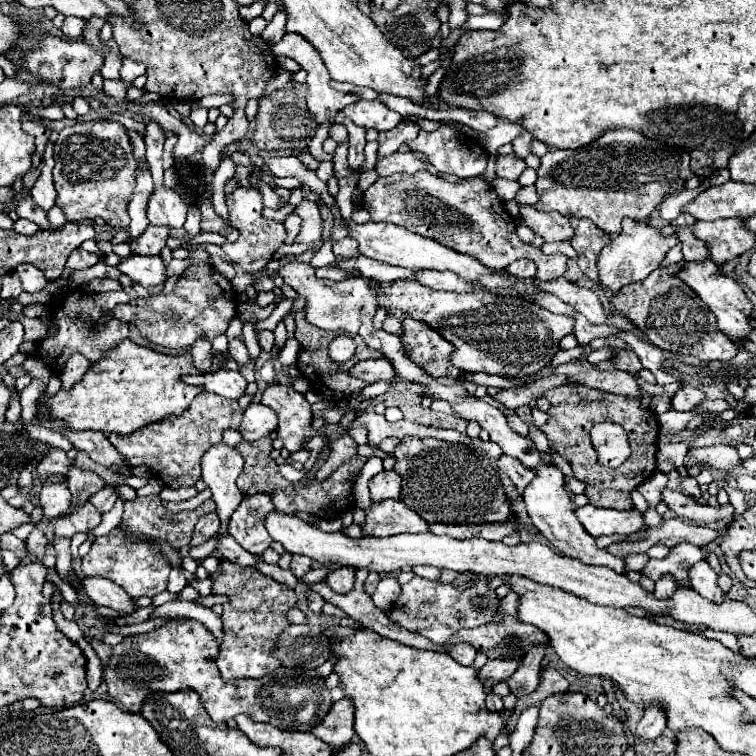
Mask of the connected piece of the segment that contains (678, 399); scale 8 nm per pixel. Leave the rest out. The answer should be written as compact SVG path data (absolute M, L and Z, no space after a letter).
M682 385L676 395L672 397L672 409L676 411L692 411L694 407L702 405L706 399L704 391L692 387L692 385Z

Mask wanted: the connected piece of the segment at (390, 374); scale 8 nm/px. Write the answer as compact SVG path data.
M366 359L366 361L358 361L352 371L354 377L360 377L368 383L374 381L392 381L396 379L396 369L392 369L392 365L388 365L388 361L384 359Z

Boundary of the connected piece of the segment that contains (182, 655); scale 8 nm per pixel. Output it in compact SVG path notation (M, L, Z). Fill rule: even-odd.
M188 619L186 623L170 621L152 633L132 635L112 649L112 659L104 669L108 693L126 711L138 713L150 691L192 689L200 695L212 721L226 723L228 719L244 713L252 717L252 721L306 733L310 733L320 723L320 719L328 715L332 697L326 687L326 679L320 677L314 669L308 671L278 667L276 673L268 673L268 677L262 679L236 679L224 683L216 667L218 645L218 639L200 621L194 619Z

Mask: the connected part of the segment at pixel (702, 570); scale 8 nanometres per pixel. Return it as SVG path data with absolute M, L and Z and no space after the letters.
M700 561L692 565L692 569L688 569L688 583L710 601L722 601L726 597L726 593L716 585L716 573L708 565L708 561Z

